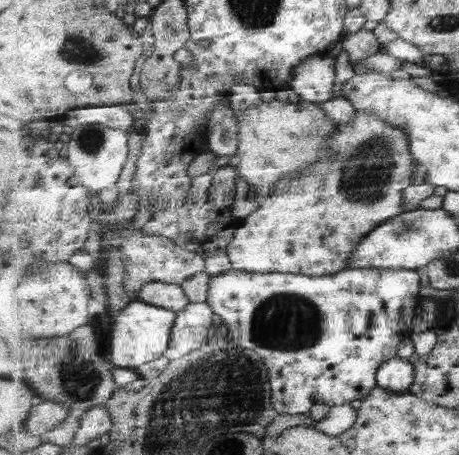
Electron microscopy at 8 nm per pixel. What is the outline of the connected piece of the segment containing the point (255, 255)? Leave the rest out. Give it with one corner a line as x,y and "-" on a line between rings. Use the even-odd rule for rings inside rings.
356,111
356,119
353,120
353,122
339,124
339,126
337,126
337,132
335,132
333,138
329,140
327,154
325,154
325,158
323,158
319,164
300,170
299,173
292,173
292,175
288,175
286,179
278,182
272,187
272,191
268,198
263,202
260,202
260,206
252,214
244,218
243,225
237,230
234,240
228,245
226,250
232,268
236,270
246,270
256,274
278,272
312,276
336,274
342,269
350,268
350,258
354,255
355,250
358,249
363,238
392,217
406,212
406,202
404,202
403,190
410,188
410,186
414,184
414,171
417,171
414,170
414,165
416,165
417,168
419,167
418,162
412,156
411,141
410,138
407,137
406,130
388,124
385,120
380,119
380,117
376,117
376,115
370,115
370,113
364,113
364,111

